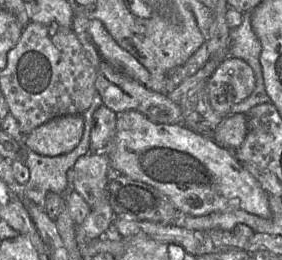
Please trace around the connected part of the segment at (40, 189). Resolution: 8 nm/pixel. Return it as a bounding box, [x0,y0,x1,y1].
[25,95,104,207]

